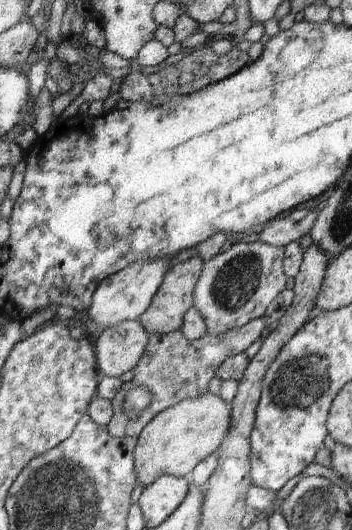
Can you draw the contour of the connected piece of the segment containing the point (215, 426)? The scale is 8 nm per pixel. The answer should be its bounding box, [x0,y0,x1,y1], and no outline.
[134,393,232,488]

